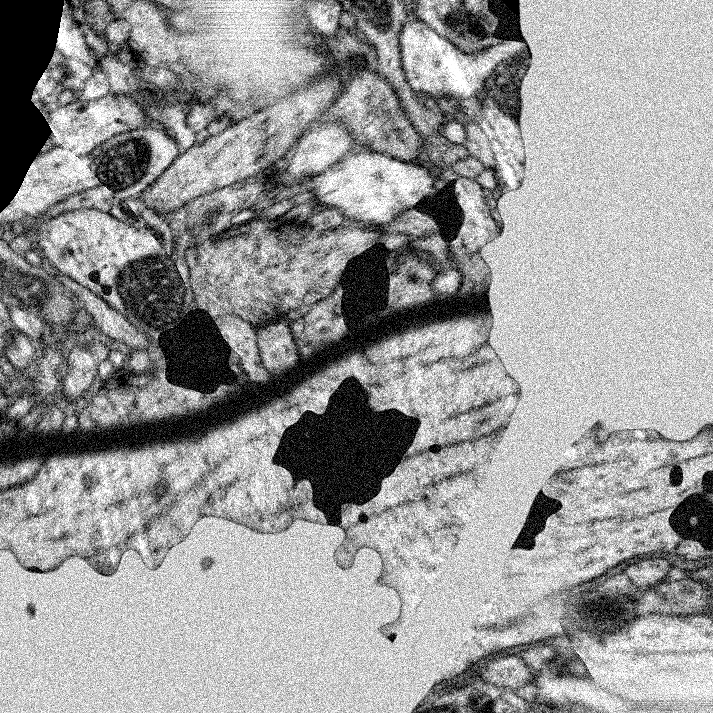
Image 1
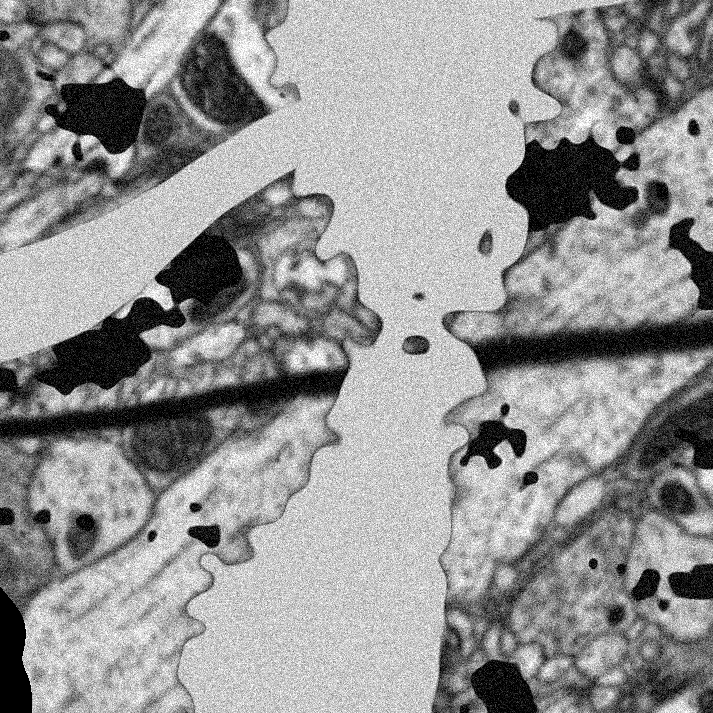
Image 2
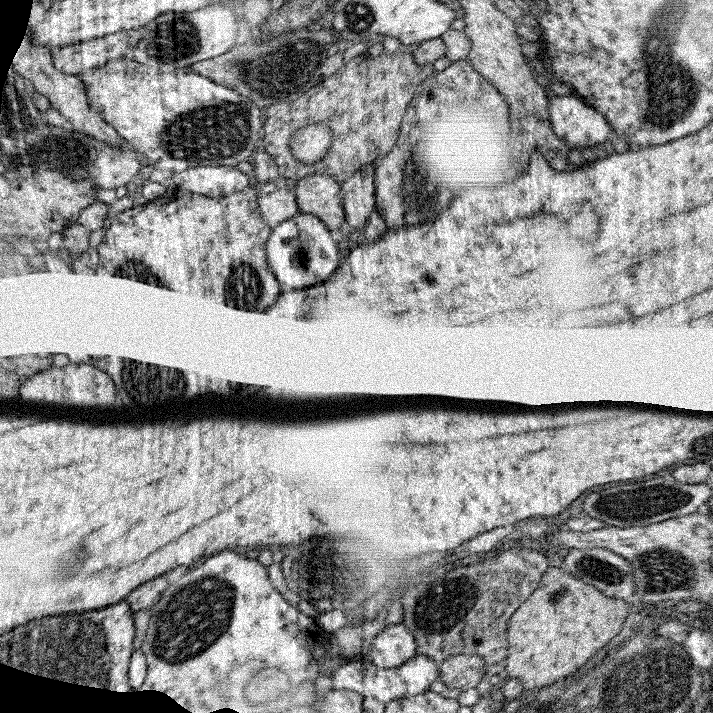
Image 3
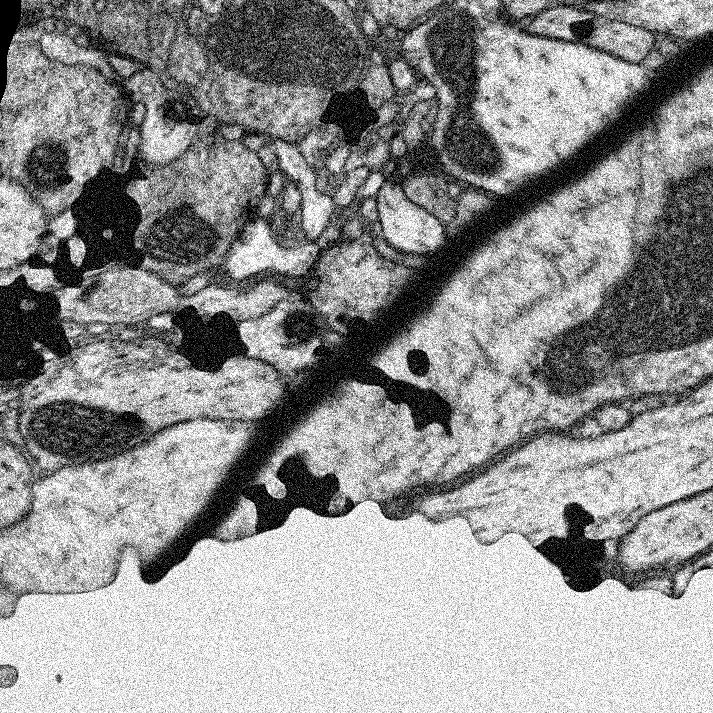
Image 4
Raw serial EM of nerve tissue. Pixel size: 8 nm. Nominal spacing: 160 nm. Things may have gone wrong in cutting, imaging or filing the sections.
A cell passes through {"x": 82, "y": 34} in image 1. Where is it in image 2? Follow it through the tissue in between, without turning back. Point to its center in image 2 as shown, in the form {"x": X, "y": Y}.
{"x": 72, "y": 37}

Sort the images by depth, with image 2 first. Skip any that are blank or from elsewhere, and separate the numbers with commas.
2, 3, 1, 4

